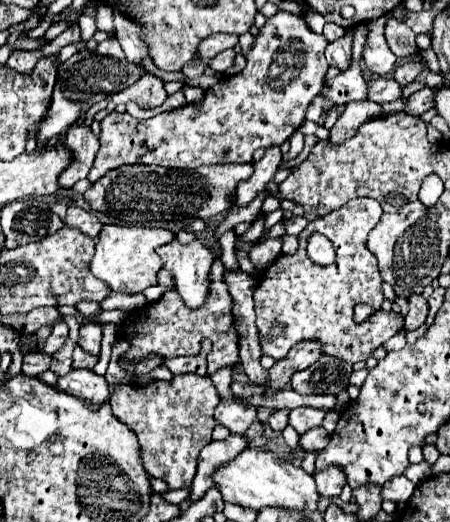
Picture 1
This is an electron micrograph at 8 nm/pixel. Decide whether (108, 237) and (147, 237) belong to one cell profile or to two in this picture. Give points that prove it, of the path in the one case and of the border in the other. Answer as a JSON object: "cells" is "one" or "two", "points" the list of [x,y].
{"cells":"one","points":[[119,248]]}

